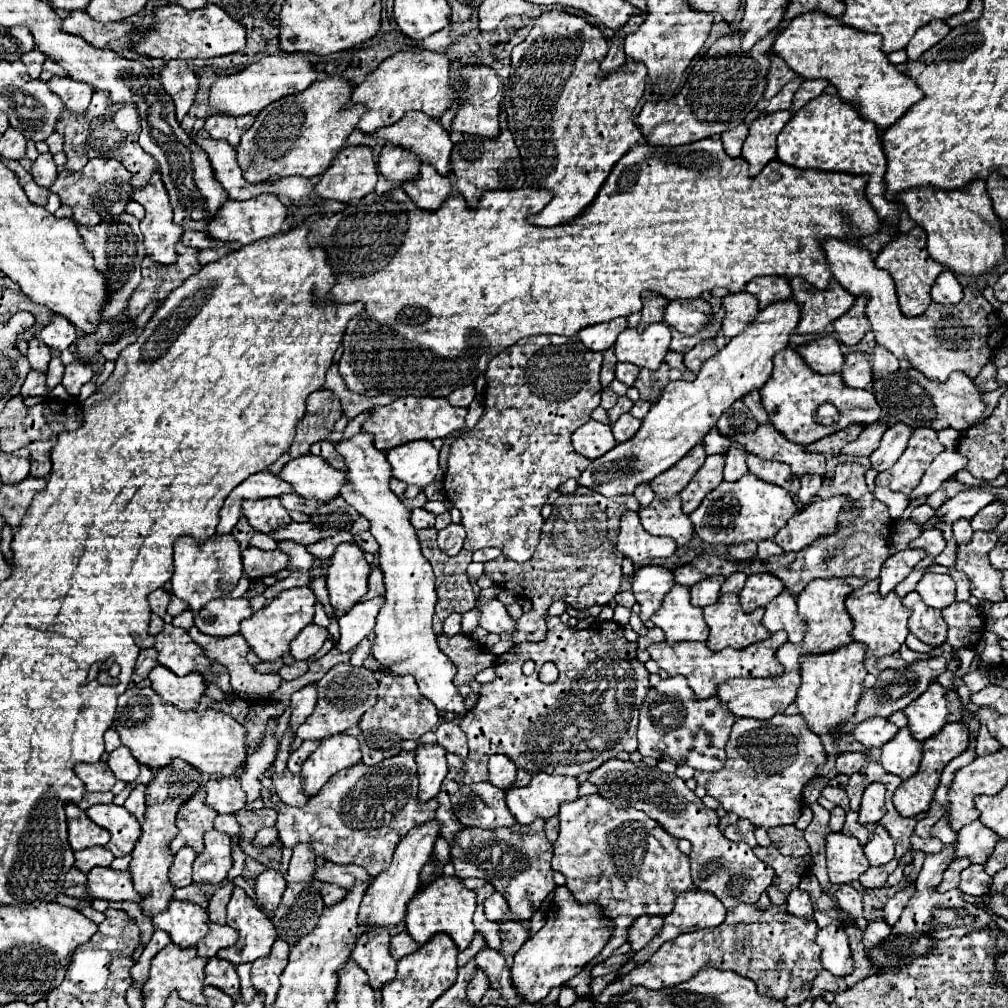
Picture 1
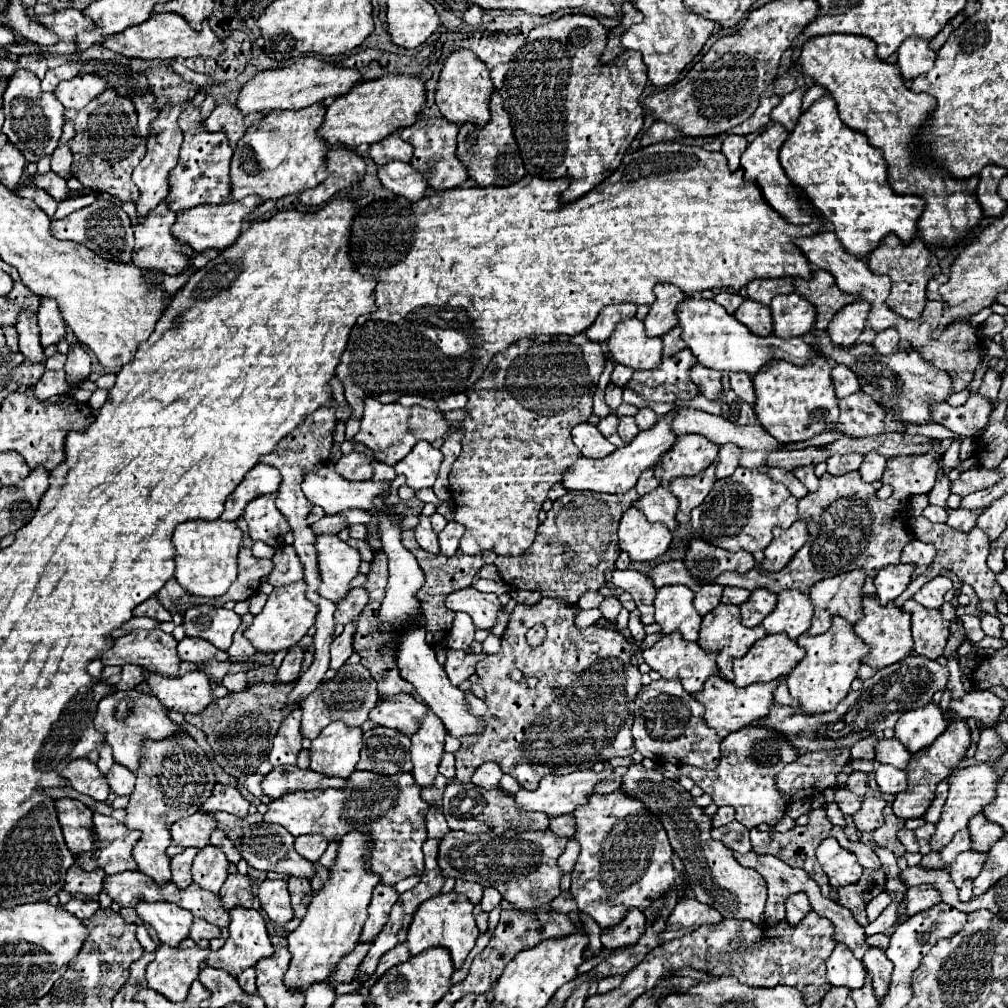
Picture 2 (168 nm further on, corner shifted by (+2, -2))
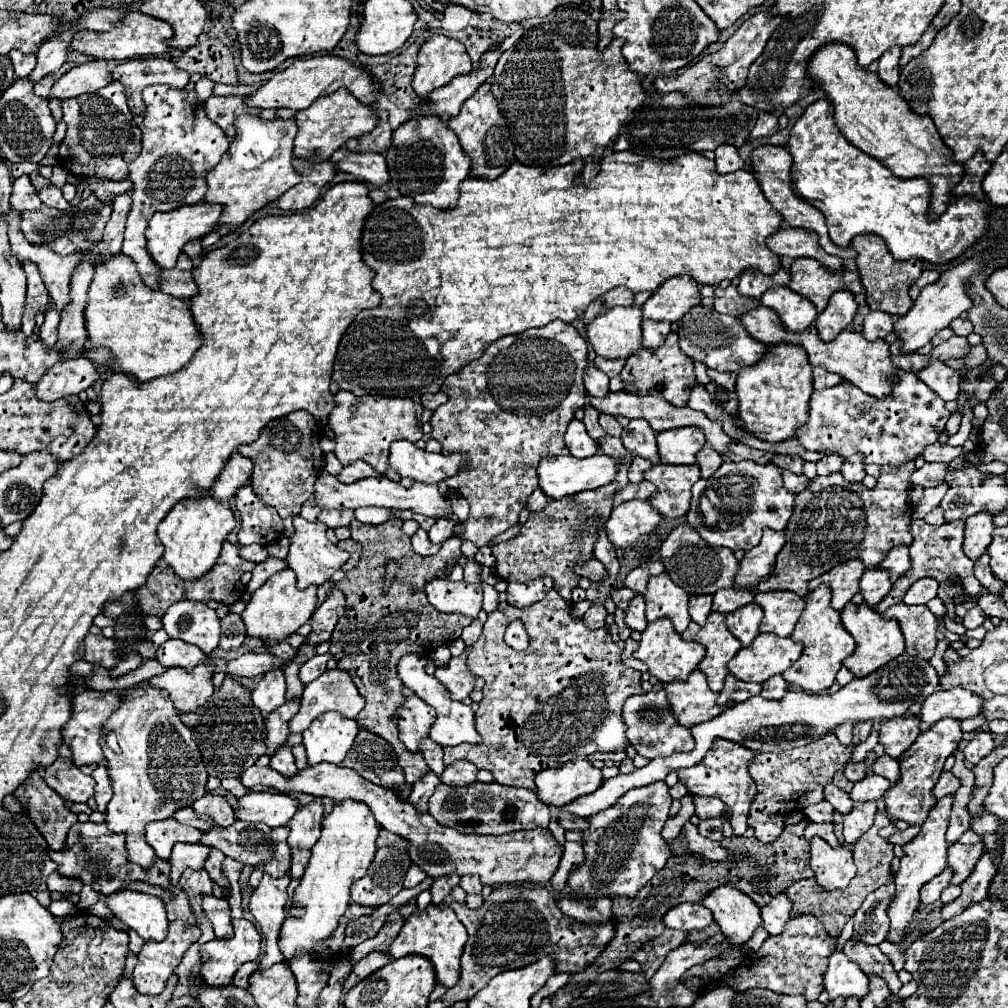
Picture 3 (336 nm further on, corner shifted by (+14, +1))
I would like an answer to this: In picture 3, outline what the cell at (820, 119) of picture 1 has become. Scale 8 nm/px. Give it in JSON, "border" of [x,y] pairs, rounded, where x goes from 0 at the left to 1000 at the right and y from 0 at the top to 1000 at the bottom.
{"border":[[[810,99],[804,103],[798,113],[790,119],[784,139],[782,139],[782,151],[786,153],[786,167],[784,167],[784,185],[790,194],[796,198],[802,198],[808,206],[812,206],[819,214],[819,224],[823,230],[823,238],[839,246],[843,244],[845,236],[851,232],[871,232],[877,236],[881,248],[891,258],[901,256],[913,256],[921,258],[925,262],[937,262],[946,256],[950,256],[960,244],[964,244],[970,236],[978,230],[978,212],[980,212],[980,200],[966,198],[964,194],[956,194],[952,198],[946,198],[940,202],[938,210],[931,218],[921,218],[919,206],[923,198],[923,183],[917,177],[905,177],[905,179],[893,179],[889,177],[877,163],[873,163],[869,157],[861,155],[859,151],[845,145],[829,127],[825,109],[821,99]]]}

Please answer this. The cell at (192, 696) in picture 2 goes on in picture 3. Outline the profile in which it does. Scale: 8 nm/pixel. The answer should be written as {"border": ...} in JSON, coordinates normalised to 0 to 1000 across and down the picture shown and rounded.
{"border":[[[204,655],[188,667],[183,663],[167,663],[161,671],[149,673],[147,679],[151,683],[163,685],[175,706],[192,706],[194,702],[202,700],[212,687],[210,667],[212,661],[208,655]]]}

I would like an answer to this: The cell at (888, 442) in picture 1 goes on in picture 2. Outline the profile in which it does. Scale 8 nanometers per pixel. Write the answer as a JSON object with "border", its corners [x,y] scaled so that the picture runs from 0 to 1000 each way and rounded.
{"border":[[[869,447],[861,449],[851,465],[851,469],[855,471],[855,477],[859,479],[867,479],[871,475],[875,475],[875,469],[877,469],[877,463],[879,463],[879,453],[871,451]]]}

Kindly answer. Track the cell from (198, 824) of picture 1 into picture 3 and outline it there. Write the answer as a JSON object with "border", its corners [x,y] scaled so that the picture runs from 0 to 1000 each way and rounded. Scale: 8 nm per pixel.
{"border":[[[167,812],[161,815],[151,815],[145,819],[145,833],[153,841],[155,849],[161,853],[169,851],[169,843],[175,835],[194,837],[194,835],[198,835],[198,829],[200,829],[200,825],[196,821],[183,819],[173,812]]]}

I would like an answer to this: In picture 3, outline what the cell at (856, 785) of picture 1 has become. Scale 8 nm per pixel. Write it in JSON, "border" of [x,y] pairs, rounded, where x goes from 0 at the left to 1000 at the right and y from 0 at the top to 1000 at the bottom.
{"border":[[[841,758],[839,760],[839,764],[837,764],[837,770],[843,774],[843,776],[851,776],[851,774],[855,774],[857,770],[859,770],[859,758]]]}

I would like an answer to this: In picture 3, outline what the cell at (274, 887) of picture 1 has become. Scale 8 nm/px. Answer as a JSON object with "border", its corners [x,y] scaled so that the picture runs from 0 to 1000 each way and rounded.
{"border":[[[262,867],[258,877],[252,881],[248,891],[248,905],[256,915],[256,921],[262,929],[262,942],[264,946],[258,952],[258,960],[268,960],[268,956],[282,954],[282,948],[276,940],[276,925],[284,911],[284,879],[288,869],[270,871]]]}

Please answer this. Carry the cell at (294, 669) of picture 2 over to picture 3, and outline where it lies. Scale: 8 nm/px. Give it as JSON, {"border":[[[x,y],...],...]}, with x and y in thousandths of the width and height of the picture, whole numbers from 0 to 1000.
{"border":[[[270,663],[260,671],[256,681],[250,685],[250,696],[252,700],[258,702],[258,706],[264,712],[272,702],[276,702],[284,694],[282,687],[284,687],[282,667],[280,663]]]}

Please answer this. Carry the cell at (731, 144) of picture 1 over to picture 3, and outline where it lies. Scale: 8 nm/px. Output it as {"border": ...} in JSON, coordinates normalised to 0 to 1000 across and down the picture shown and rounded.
{"border":[[[716,143],[710,149],[710,171],[712,173],[722,173],[738,167],[738,159],[734,157],[732,149],[726,143]]]}

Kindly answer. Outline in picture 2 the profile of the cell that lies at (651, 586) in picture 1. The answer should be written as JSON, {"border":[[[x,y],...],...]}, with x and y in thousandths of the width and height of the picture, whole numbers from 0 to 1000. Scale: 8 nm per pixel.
{"border":[[[607,564],[607,566],[601,566],[601,578],[623,586],[627,590],[627,594],[631,596],[631,602],[637,608],[635,616],[639,620],[649,618],[651,582],[647,580],[647,574],[643,570],[639,570],[635,566],[627,566],[627,564],[621,564],[621,566]]]}

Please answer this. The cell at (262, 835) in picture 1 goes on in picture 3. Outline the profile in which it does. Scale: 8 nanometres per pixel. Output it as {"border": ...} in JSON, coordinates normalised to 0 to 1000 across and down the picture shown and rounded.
{"border":[[[232,815],[226,821],[212,819],[200,827],[198,837],[212,839],[222,845],[222,849],[228,849],[248,859],[264,857],[272,851],[270,821],[262,817]]]}

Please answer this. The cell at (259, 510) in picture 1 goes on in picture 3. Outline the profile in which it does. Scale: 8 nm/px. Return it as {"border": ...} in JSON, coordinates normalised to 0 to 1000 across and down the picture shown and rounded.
{"border":[[[240,482],[232,496],[234,506],[238,510],[236,538],[240,542],[252,538],[266,542],[282,530],[282,522],[276,508],[268,502],[262,502],[248,482]]]}

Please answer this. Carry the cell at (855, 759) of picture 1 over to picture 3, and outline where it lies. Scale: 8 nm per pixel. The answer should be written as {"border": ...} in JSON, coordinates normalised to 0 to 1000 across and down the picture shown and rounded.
{"border":[[[855,716],[855,718],[847,718],[847,738],[857,736],[861,732],[861,728],[865,726],[865,716]]]}

